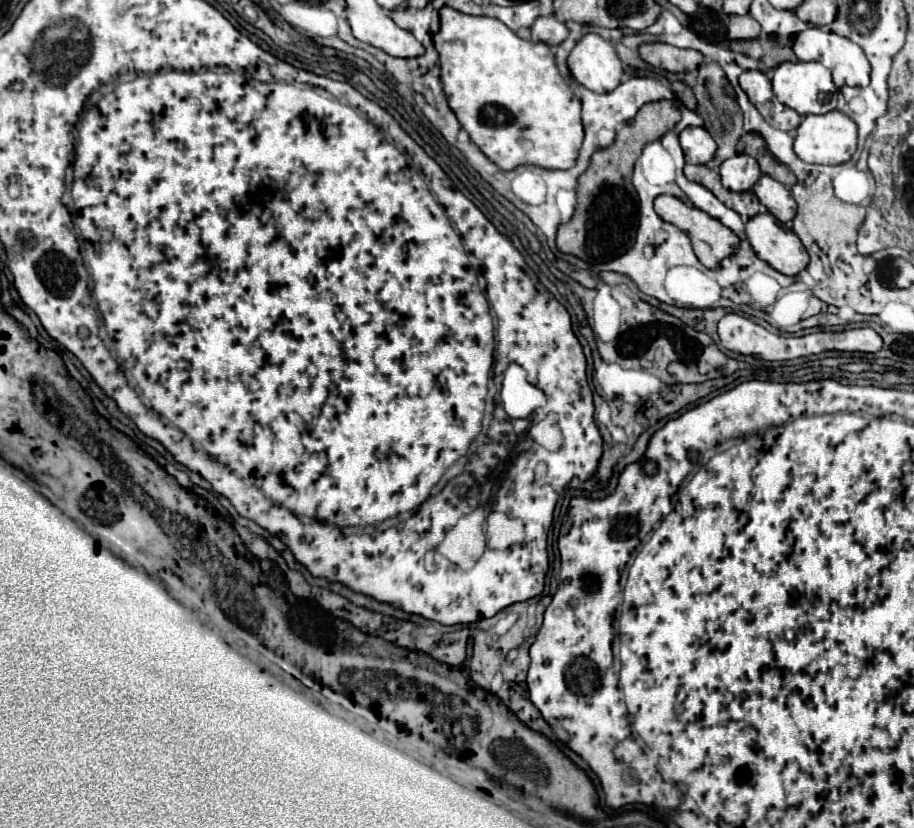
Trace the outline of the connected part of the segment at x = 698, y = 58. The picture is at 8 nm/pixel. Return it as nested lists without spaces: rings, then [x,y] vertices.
[[[645,43],[639,47],[639,55],[653,67],[681,73],[681,71],[695,71],[703,63],[703,55],[693,49],[679,49],[667,43]]]

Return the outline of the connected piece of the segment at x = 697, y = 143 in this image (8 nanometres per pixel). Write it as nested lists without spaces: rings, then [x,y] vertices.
[[[687,127],[679,133],[681,149],[689,163],[693,165],[705,165],[713,159],[717,143],[703,127]]]

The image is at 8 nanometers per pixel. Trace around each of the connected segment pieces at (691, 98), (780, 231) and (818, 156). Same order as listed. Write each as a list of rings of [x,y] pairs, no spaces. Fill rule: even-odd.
[[[677,85],[677,89],[675,89],[675,95],[677,95],[677,99],[687,107],[687,109],[695,109],[695,105],[697,105],[697,101],[695,101],[695,95],[693,95],[693,91],[687,87],[687,85]]]
[[[769,211],[749,219],[747,239],[757,257],[783,275],[799,275],[809,263],[809,255],[799,237]]]
[[[829,111],[827,115],[807,115],[797,127],[795,137],[795,153],[805,163],[819,165],[841,165],[851,159],[857,149],[857,127],[855,123],[841,111]]]

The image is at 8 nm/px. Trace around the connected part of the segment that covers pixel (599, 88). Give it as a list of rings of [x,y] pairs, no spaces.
[[[587,33],[573,47],[569,71],[577,83],[593,93],[613,91],[623,77],[623,65],[615,53],[615,45],[595,33]]]

